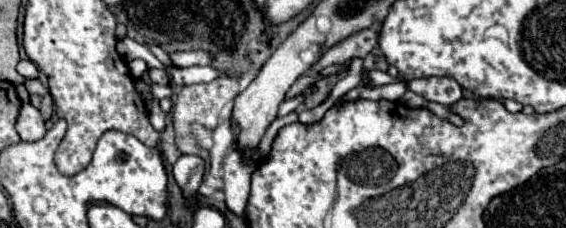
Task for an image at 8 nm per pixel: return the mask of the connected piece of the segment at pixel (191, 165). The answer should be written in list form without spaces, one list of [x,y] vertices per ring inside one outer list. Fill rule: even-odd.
[[[179,156],[173,164],[173,176],[183,190],[185,198],[193,198],[203,180],[205,162],[199,156]]]

